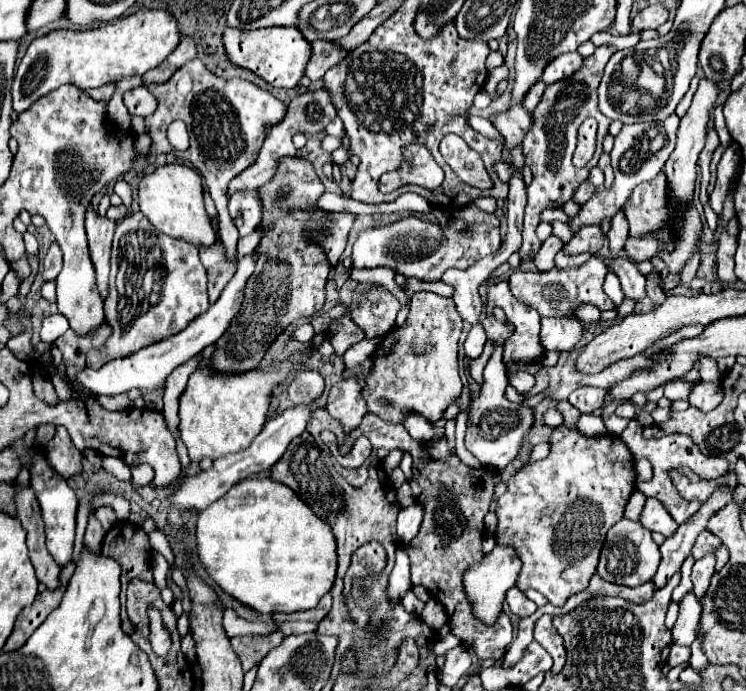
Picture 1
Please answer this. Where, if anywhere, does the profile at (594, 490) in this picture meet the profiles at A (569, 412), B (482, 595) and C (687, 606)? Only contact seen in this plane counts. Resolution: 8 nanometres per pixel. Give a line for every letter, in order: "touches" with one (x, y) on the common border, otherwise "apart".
A: touches (568, 427)
B: touches (518, 558)
C: apart

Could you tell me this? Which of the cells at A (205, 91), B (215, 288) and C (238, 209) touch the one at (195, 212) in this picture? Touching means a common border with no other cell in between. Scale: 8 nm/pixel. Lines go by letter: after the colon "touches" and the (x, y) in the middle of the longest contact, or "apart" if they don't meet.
A: touches (194, 170)
B: touches (214, 235)
C: apart

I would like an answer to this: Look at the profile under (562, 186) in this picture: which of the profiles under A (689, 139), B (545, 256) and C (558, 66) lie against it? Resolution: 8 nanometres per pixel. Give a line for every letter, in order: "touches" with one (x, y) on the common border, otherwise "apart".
A: apart
B: touches (538, 250)
C: touches (570, 77)

